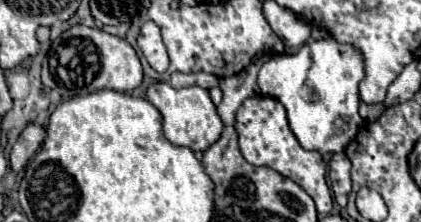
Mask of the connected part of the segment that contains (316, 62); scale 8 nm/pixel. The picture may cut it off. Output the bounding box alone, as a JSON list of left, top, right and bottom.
[259,36,363,154]

